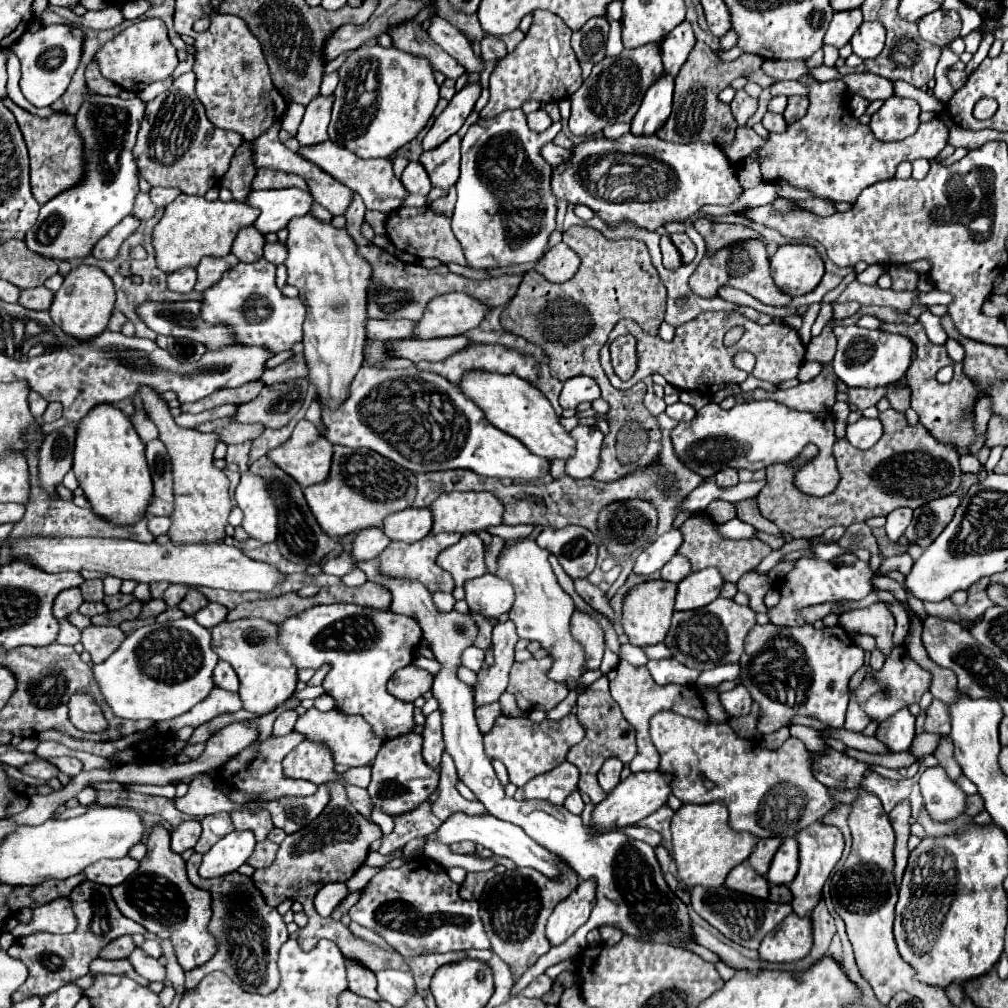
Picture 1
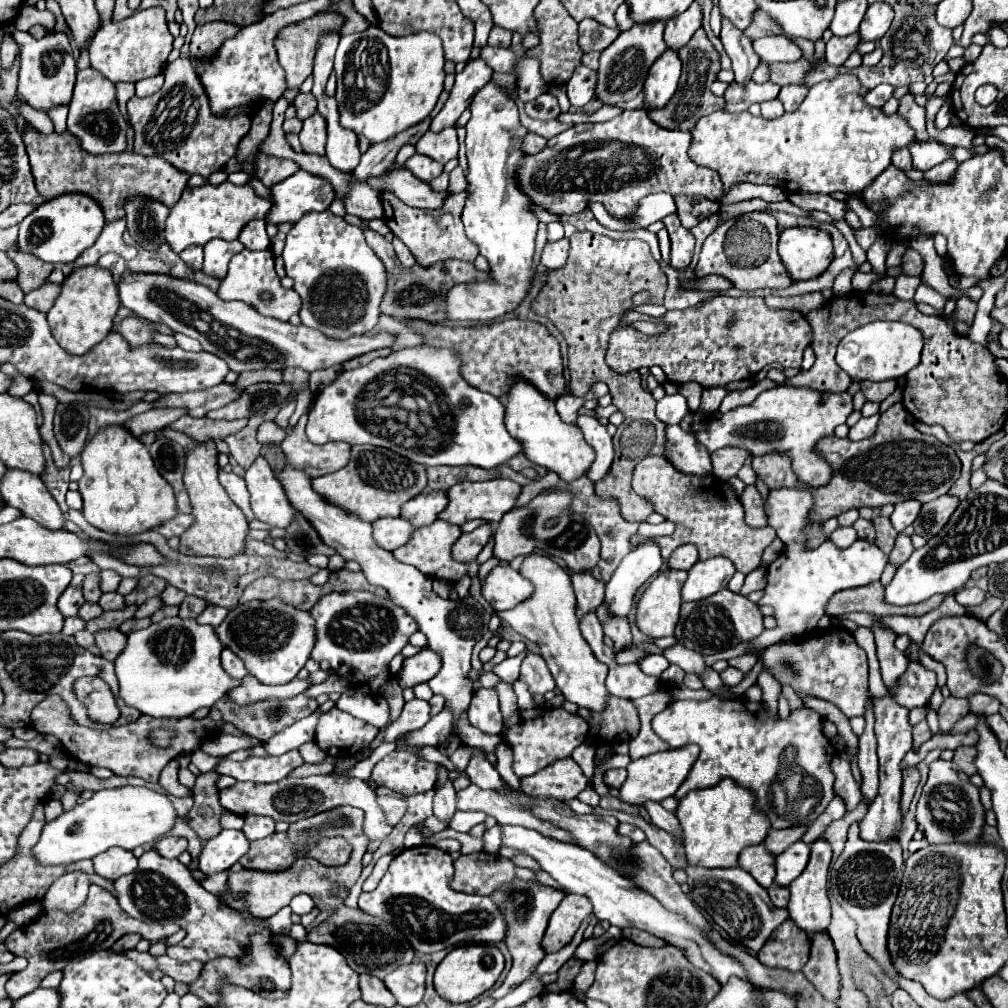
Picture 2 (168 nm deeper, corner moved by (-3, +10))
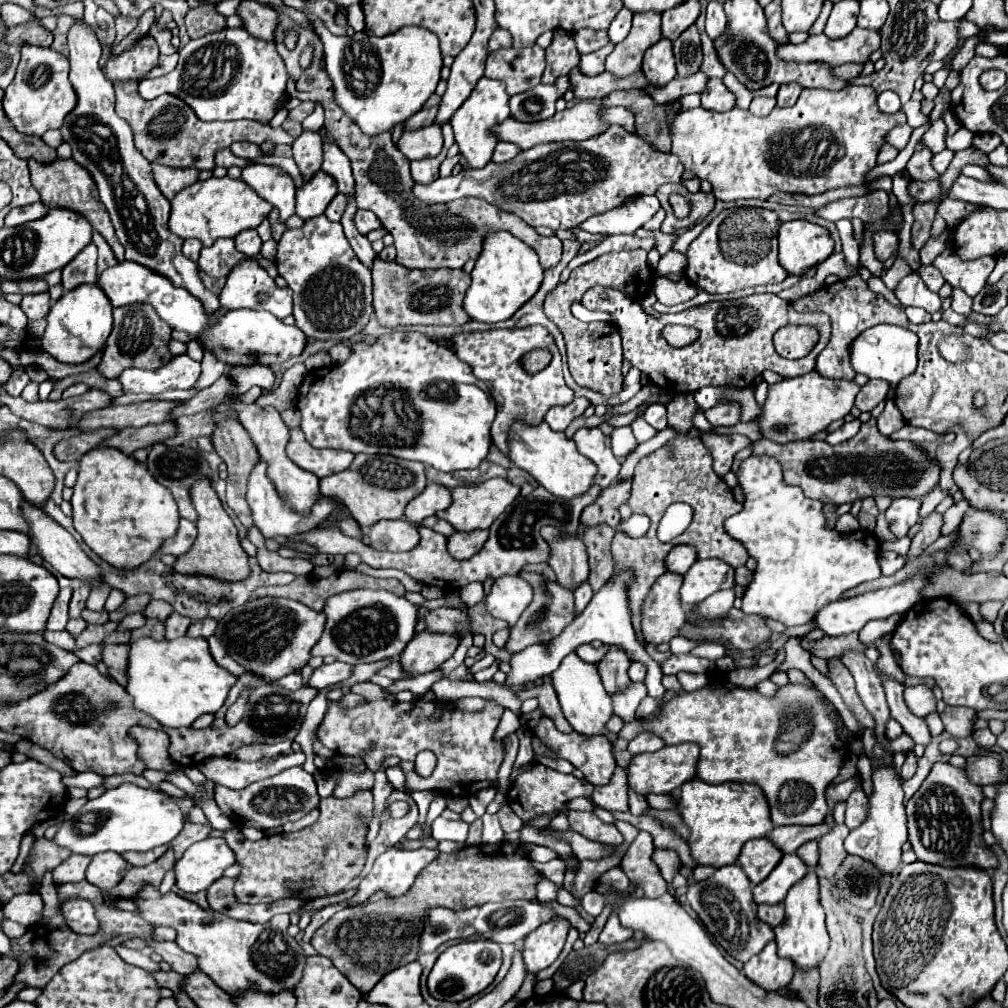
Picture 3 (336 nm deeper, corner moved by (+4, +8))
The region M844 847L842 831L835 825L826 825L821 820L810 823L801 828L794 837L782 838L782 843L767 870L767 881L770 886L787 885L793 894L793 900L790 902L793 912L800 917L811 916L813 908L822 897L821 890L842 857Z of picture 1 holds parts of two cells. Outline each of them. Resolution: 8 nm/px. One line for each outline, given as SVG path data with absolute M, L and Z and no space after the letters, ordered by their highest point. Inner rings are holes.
M821 820L801 828L801 831L798 831L794 838L797 840L799 849L799 866L795 879L788 885L791 894L793 894L793 900L790 903L793 906L793 912L800 917L811 916L813 908L822 897L821 890L842 857L845 841L840 829L837 829L835 825L826 825Z
M794 837L782 838L782 843L767 870L766 878L770 886L782 884L788 886L793 882L799 866L798 854L797 840Z

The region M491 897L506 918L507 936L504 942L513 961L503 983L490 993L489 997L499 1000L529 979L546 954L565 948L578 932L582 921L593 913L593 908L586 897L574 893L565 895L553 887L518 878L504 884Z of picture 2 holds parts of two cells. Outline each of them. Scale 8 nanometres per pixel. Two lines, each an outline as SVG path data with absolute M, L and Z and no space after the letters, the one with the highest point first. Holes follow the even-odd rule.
M515 878L508 884L504 884L502 888L496 890L491 896L493 901L499 905L502 910L504 918L507 921L507 936L504 939L505 945L508 948L510 956L512 956L512 967L508 972L508 976L504 979L500 987L490 993L492 999L499 1000L505 997L509 992L512 992L515 987L524 983L529 979L530 975L536 970L538 964L547 954L542 949L542 938L547 929L549 919L552 912L557 909L565 893L553 889L553 887L546 887L545 885L523 881Z
M578 894L564 896L557 909L552 912L542 938L542 949L552 954L565 948L572 941L582 921L593 913L589 899Z

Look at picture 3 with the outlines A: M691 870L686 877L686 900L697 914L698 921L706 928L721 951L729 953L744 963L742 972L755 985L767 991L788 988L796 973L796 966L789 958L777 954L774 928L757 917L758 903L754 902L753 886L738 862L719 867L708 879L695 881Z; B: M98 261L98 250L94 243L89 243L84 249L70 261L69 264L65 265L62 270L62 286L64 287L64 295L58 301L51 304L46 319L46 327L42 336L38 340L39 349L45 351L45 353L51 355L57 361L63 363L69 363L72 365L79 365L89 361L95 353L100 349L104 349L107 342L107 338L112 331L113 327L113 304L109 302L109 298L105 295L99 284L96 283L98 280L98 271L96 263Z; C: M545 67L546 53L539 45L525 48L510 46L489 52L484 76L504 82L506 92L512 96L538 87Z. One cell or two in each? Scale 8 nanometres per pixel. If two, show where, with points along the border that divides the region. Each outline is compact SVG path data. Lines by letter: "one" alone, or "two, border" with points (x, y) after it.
A: two, border (773, 940), (770, 940), (744, 964)
B: two, border (95, 282), (81, 283), (64, 292)
C: one

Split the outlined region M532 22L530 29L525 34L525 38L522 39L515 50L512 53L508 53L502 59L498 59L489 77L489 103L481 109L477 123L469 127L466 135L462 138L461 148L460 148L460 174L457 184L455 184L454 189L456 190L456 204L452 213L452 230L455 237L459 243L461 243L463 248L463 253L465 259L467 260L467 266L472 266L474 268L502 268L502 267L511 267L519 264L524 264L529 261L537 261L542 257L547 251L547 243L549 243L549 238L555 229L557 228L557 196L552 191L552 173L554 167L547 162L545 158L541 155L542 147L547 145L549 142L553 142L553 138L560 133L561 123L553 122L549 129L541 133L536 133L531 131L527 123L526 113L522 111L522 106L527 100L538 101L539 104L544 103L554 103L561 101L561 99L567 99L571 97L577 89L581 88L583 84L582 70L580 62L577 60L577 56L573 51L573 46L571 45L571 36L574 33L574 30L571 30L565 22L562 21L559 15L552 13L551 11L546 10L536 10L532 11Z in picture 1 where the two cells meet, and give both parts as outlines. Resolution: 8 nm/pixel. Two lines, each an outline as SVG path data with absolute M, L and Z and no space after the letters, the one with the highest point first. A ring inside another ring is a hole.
M546 10L532 11L530 29L515 50L498 59L489 77L489 103L481 109L481 119L491 119L509 109L522 108L527 100L554 103L571 97L583 84L580 62L573 51L571 30L559 15Z
M522 108L509 109L508 111L503 111L491 119L478 119L477 123L469 127L466 135L462 138L461 148L460 148L460 174L457 184L455 184L454 189L456 190L456 204L452 213L452 230L455 237L459 243L461 243L463 248L463 253L465 259L467 260L467 266L472 266L474 268L502 268L511 267L519 264L524 264L529 261L537 261L542 257L547 251L547 243L549 243L549 238L555 229L557 228L557 196L552 191L552 173L554 167L547 162L545 158L541 155L542 147L547 145L549 142L553 142L553 138L560 133L561 123L553 122L549 129L541 133L536 133L531 131L527 123L526 113L522 111Z

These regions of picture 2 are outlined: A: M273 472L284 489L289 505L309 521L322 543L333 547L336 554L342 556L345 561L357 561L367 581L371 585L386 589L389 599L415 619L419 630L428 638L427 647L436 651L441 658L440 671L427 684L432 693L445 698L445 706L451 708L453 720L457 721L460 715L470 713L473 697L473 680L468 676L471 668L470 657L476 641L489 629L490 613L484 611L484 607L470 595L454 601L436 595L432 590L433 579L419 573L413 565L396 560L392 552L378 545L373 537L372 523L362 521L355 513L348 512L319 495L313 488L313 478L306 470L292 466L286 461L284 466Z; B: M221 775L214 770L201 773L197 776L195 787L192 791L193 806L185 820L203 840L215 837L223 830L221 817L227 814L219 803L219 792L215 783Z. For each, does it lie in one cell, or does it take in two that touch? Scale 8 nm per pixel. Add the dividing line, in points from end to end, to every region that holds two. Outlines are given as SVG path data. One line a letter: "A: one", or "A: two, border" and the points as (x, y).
A: one
B: one

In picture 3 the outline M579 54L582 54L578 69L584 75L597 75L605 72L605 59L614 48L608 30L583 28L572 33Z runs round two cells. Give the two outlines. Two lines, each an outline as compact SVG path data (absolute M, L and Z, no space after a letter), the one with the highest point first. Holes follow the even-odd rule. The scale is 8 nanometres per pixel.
M583 28L572 33L579 54L589 54L610 43L608 30Z
M610 42L604 48L598 49L597 51L582 54L578 69L584 75L590 76L605 72L605 59L611 53L611 50L614 48L613 46L614 44Z

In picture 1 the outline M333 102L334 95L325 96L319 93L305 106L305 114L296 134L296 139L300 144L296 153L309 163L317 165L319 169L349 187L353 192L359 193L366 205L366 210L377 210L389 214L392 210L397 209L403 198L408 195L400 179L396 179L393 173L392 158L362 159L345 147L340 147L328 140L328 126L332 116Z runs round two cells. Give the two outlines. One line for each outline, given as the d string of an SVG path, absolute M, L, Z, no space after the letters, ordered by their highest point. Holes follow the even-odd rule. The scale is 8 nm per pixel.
M319 93L305 106L305 114L296 134L300 146L316 145L328 140L333 102L334 95L325 96Z
M331 140L316 143L316 145L300 146L296 153L309 163L317 165L319 169L349 187L353 192L359 193L366 205L366 210L377 210L389 214L397 209L403 198L408 195L400 179L396 179L393 173L392 158L362 159Z

